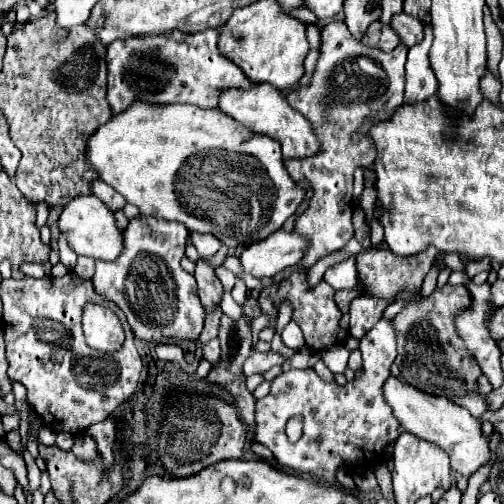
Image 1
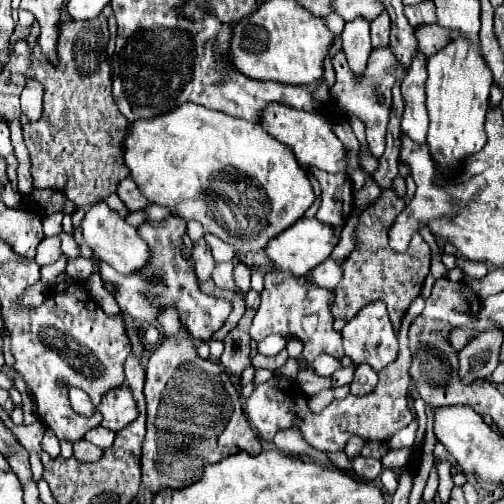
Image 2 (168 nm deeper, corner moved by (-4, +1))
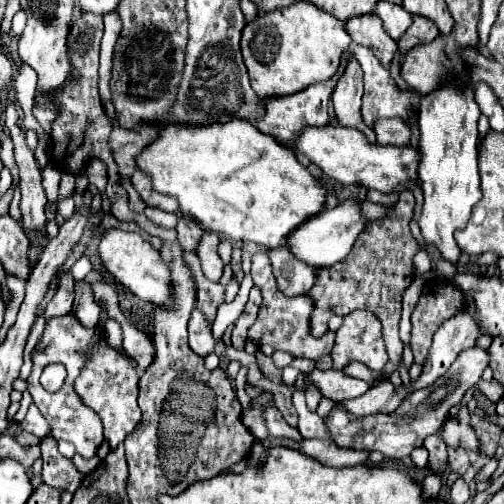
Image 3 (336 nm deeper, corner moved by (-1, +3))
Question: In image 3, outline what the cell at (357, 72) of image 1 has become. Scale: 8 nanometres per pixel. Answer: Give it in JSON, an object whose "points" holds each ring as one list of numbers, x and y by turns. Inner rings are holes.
{"points":[[357,46,355,56,357,56,357,60,361,62,361,68,363,68,363,74,365,74,365,94,363,94,363,108,361,108,363,122,365,122,369,128,373,128,375,120,379,120,379,118,401,116,410,126,410,114,413,111,416,112,417,117,419,114,419,92,410,86,403,89,398,84,395,84,395,80,391,78,389,70,385,70,385,68,381,66,381,62,373,56,373,52,369,52,369,48]]}

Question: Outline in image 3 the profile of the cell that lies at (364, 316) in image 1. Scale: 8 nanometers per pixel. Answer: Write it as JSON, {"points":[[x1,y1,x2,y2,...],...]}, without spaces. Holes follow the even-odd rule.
{"points":[[355,310,343,318,333,346,333,368,341,370,349,362,363,362,371,370,383,370,389,362,381,322,373,312]]}

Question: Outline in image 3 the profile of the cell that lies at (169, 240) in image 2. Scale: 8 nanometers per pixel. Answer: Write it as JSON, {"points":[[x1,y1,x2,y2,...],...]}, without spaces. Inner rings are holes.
{"points":[[193,308,189,320,189,346,195,354,207,356,215,350,215,340,211,336,211,324,199,308]]}

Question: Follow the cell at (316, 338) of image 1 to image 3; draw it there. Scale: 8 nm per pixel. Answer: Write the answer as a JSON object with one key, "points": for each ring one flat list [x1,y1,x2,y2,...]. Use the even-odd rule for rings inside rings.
{"points":[[257,252,253,256,253,282,255,286,261,290,263,294,263,304,259,308,259,316,255,320,255,324,249,328,249,338,253,338,257,344,269,344,275,350,285,350,295,358,319,358,323,354,331,354,333,348,333,340,335,340,335,332,325,332,321,338,315,338,309,330,309,320,311,320,311,312,313,312,313,300,309,300,309,296,285,296,275,282,275,274,271,270,271,260,267,256,267,252]]}

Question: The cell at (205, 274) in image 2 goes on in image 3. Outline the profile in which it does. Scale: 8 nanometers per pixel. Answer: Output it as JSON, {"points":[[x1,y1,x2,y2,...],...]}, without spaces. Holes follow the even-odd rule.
{"points":[[177,212,179,216,179,224,177,224,177,240,181,244,181,248,185,252,195,252,199,242,201,242,201,236,203,236,203,228,189,216]]}

